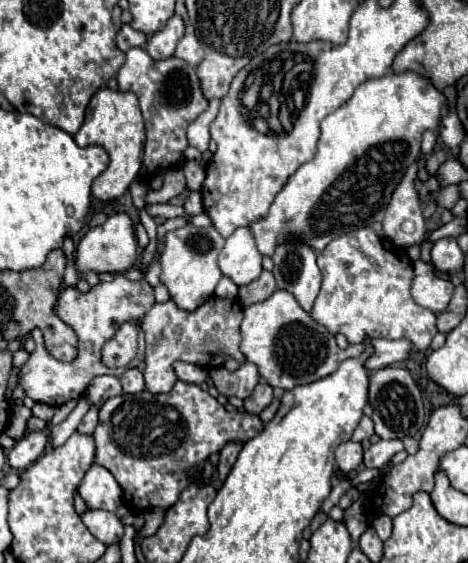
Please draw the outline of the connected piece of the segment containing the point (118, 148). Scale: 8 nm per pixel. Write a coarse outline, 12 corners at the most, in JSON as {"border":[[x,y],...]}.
{"border":[[98,89],[74,141],[104,147],[92,183],[118,199],[142,167],[144,121],[136,93]]}

